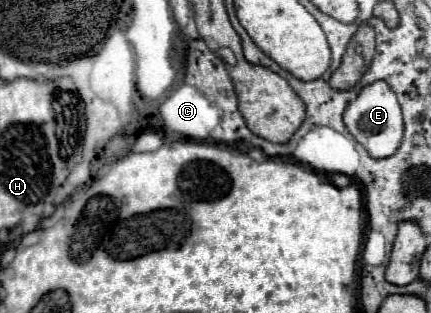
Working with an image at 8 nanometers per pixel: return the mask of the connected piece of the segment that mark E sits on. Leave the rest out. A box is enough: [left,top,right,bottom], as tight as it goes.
[344,81,404,159]

